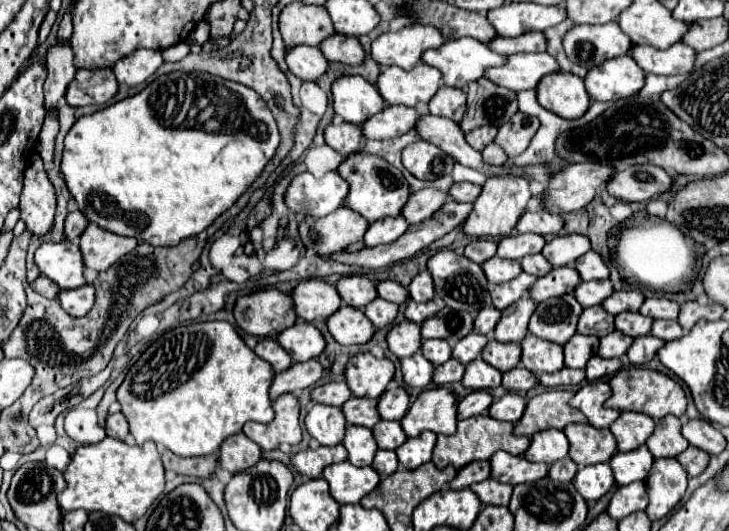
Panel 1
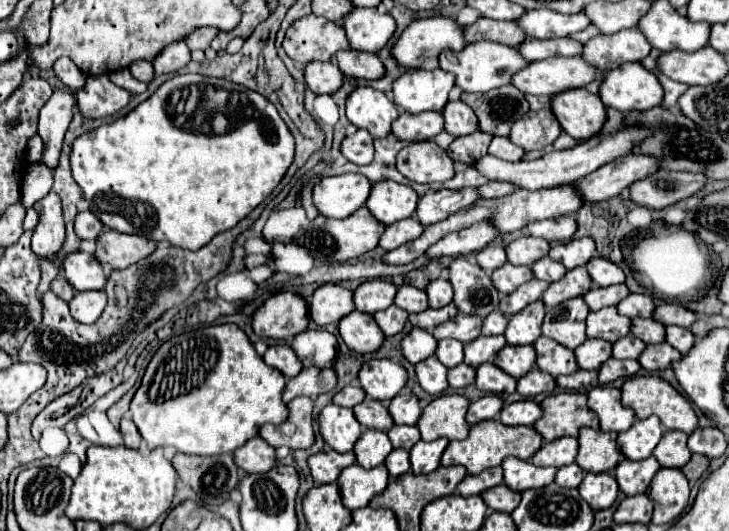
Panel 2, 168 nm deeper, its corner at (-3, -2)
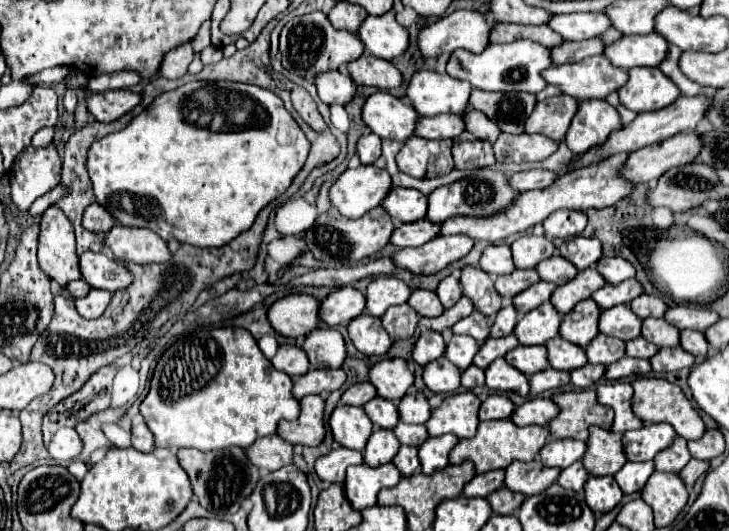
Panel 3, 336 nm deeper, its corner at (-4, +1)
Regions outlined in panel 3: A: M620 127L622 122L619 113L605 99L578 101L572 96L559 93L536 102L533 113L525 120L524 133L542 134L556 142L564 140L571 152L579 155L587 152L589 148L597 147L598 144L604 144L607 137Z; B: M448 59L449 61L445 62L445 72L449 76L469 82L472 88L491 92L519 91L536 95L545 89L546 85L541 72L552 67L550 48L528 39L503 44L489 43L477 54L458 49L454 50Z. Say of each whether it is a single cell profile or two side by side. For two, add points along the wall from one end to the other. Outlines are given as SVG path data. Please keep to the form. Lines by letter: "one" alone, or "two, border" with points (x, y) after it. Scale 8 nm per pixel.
A: two, border (578, 101), (570, 120), (564, 139)
B: one

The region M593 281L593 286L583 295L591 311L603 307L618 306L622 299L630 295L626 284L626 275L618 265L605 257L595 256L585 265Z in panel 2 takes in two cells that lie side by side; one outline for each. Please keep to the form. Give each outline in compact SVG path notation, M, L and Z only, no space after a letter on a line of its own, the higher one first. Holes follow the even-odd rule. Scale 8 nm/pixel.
M592 257L585 267L593 284L597 284L597 286L608 287L609 285L624 284L626 281L624 271L605 257Z
M593 284L583 299L591 311L599 311L603 307L618 306L622 299L628 297L630 291L626 284L609 285L608 287L600 287Z

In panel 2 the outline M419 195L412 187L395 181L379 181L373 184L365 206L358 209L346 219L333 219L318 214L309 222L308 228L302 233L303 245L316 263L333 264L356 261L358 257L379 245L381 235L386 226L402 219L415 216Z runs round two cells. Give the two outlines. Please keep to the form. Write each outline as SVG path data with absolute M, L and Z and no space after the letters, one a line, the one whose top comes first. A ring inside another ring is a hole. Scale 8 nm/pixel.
M379 181L373 184L365 203L372 215L384 225L415 216L419 195L412 187L395 181Z
M366 206L358 209L346 219L333 219L318 214L309 222L308 228L302 233L303 245L316 263L333 264L356 261L358 257L379 245L386 225L380 223Z

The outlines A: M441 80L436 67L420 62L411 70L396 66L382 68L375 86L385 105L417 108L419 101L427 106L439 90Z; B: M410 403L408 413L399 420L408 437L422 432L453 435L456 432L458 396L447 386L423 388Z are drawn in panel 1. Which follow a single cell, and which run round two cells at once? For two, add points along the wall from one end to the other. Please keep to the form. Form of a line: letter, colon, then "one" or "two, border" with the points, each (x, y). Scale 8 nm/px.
A: one
B: one

